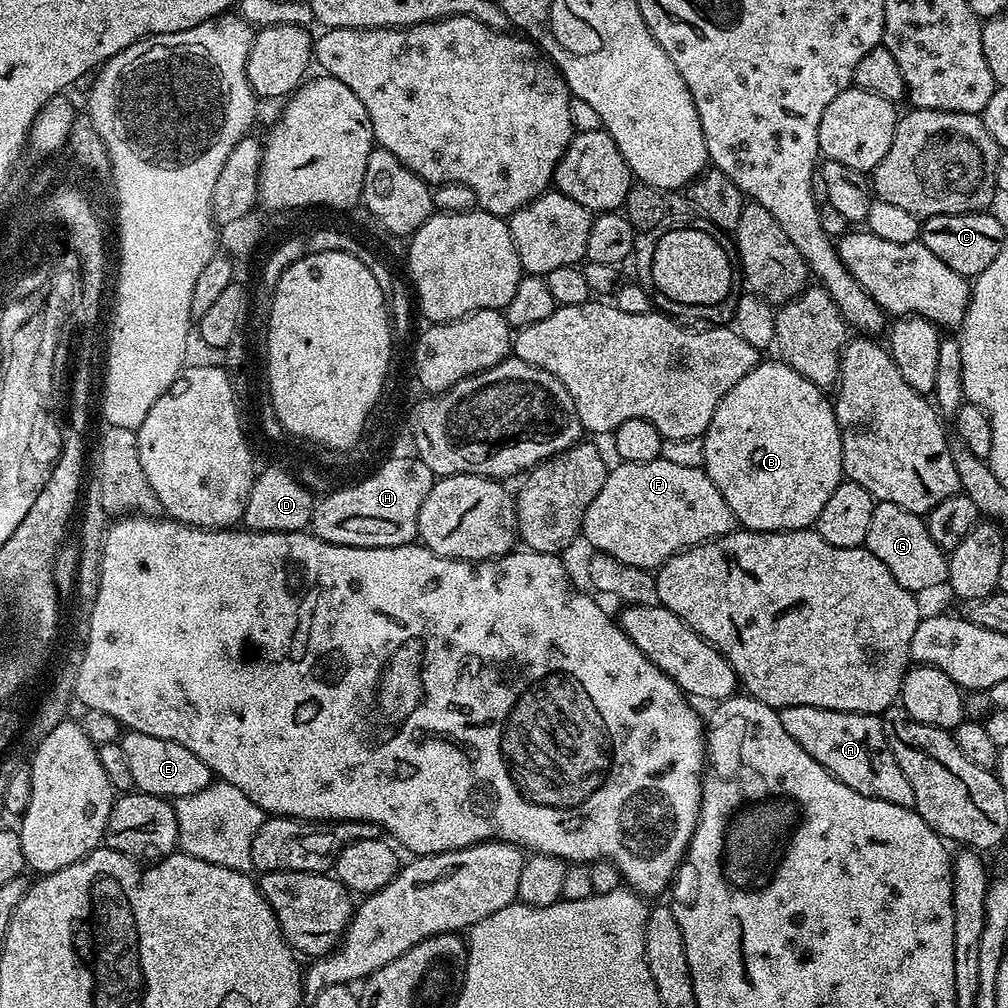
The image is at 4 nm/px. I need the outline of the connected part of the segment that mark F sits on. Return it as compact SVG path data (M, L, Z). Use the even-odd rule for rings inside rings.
M662 459L641 464L620 462L617 465L617 468L609 471L606 482L602 482L602 490L598 490L598 498L590 502L584 515L583 539L588 539L597 553L612 556L630 566L655 570L676 553L702 544L705 540L729 535L737 527L730 506L726 506L726 498L722 498L718 486L714 486L703 468L678 466Z

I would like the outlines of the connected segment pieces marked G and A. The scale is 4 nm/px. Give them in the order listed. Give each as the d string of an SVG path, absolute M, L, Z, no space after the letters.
M881 500L876 503L874 514L870 514L870 530L866 530L863 547L868 548L870 554L874 554L874 558L878 558L878 562L882 562L890 574L894 574L894 578L898 578L898 586L911 592L923 594L927 588L936 588L948 579L948 556L945 549L938 547L934 538L930 538L927 523L917 513L902 510L902 506L894 506L894 502Z
M790 706L779 709L786 734L814 758L838 782L858 790L866 798L878 798L882 802L894 802L894 806L911 808L914 805L914 790L906 782L906 774L898 766L884 733L884 722L879 715L867 716L861 712L839 712L818 706Z

